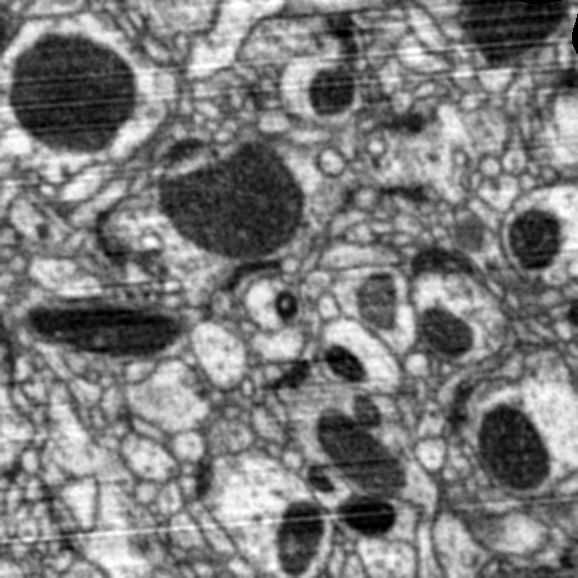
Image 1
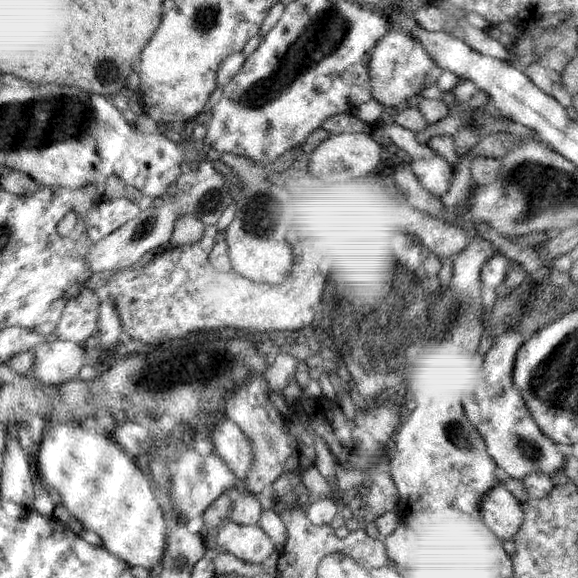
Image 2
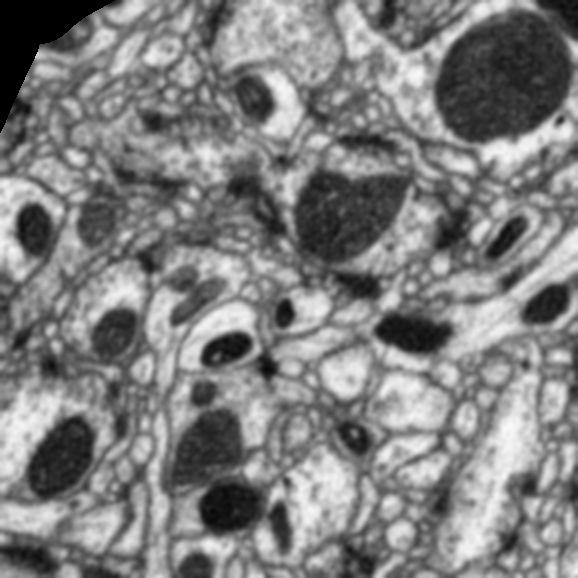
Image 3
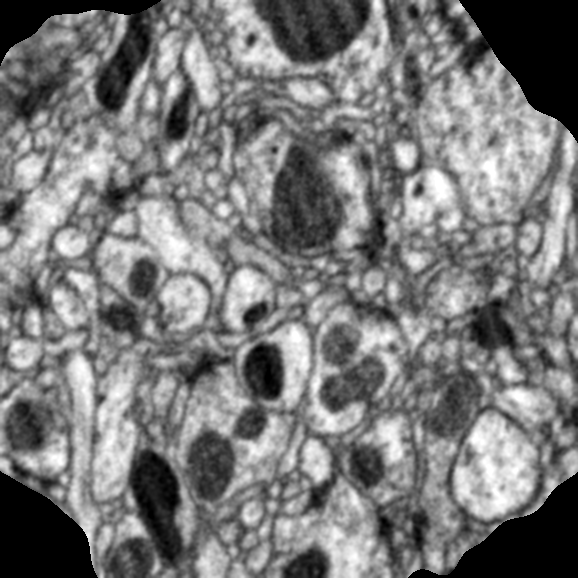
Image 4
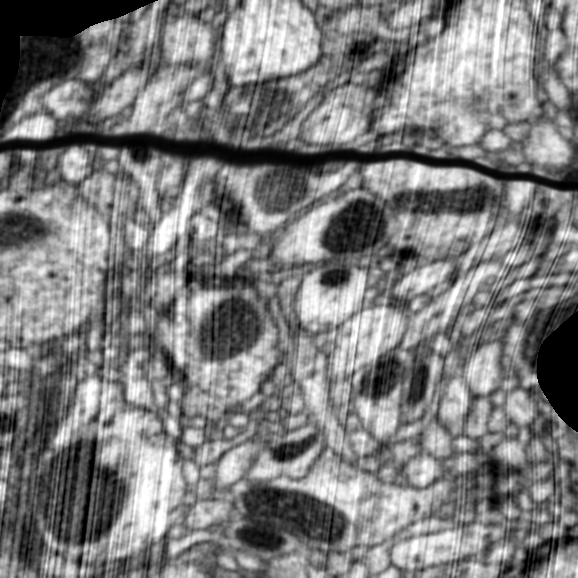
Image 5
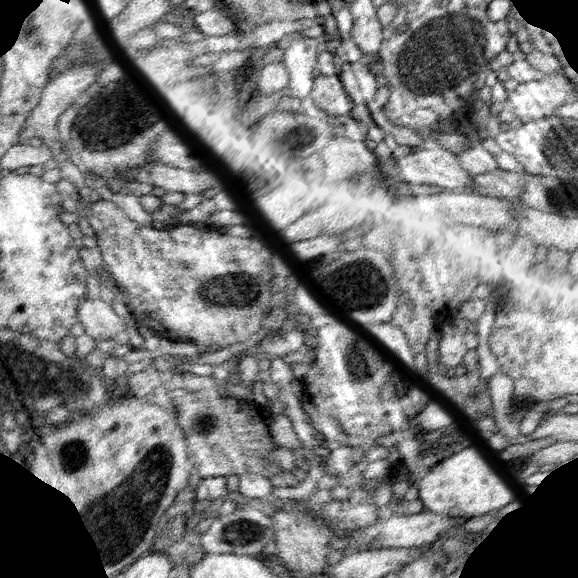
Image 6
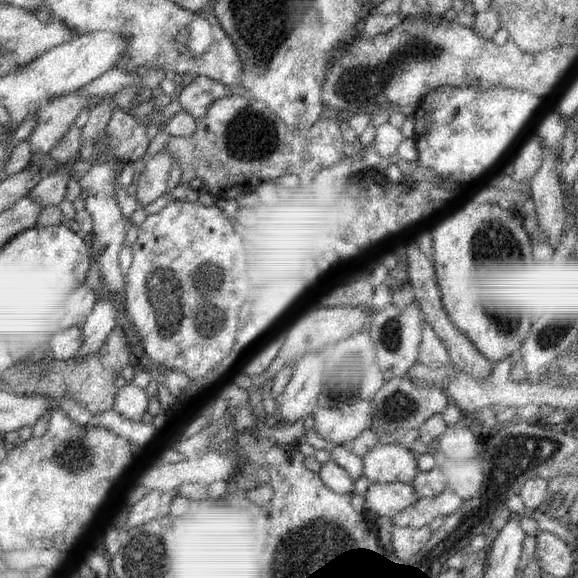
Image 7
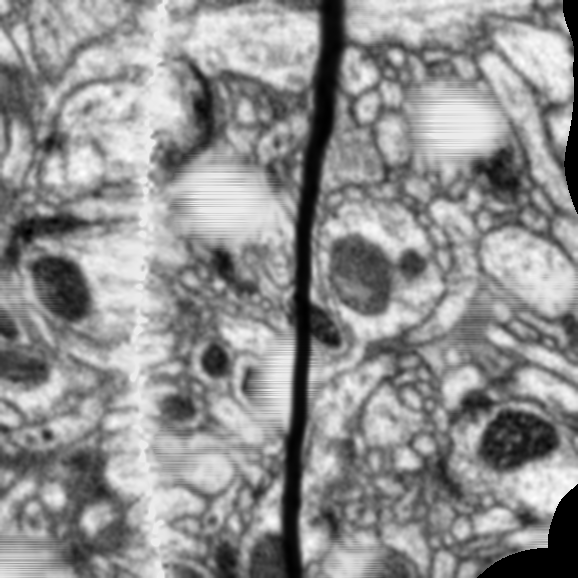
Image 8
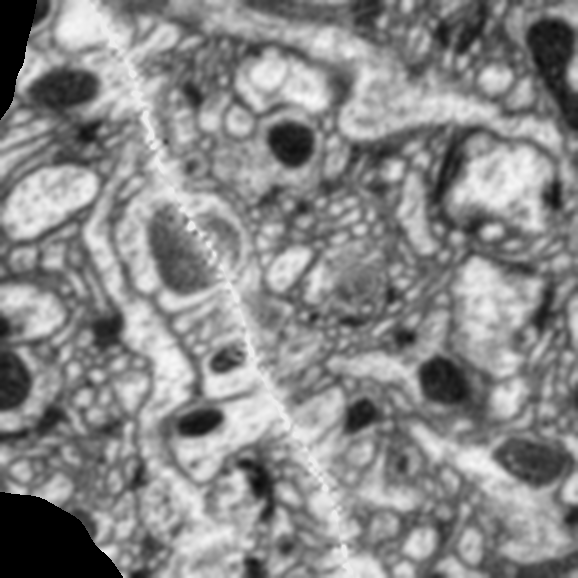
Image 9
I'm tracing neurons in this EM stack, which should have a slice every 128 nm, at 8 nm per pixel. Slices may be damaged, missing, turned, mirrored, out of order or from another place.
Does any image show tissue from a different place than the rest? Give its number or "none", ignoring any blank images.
2

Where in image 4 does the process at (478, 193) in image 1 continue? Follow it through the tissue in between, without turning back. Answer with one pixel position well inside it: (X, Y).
(533, 408)

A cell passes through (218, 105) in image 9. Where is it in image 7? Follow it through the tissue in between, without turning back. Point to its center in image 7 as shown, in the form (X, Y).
(153, 183)

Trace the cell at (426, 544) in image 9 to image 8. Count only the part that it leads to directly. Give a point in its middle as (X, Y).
(131, 476)

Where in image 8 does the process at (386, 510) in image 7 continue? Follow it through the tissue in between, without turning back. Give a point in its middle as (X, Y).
(174, 502)

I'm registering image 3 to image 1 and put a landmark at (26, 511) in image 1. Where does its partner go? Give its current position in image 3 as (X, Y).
(556, 519)

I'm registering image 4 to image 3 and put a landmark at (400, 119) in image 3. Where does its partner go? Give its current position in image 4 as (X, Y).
(346, 94)

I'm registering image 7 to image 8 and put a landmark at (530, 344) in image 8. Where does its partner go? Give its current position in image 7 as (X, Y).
(52, 358)

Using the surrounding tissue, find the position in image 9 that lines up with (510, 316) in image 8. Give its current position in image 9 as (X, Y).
(52, 244)

